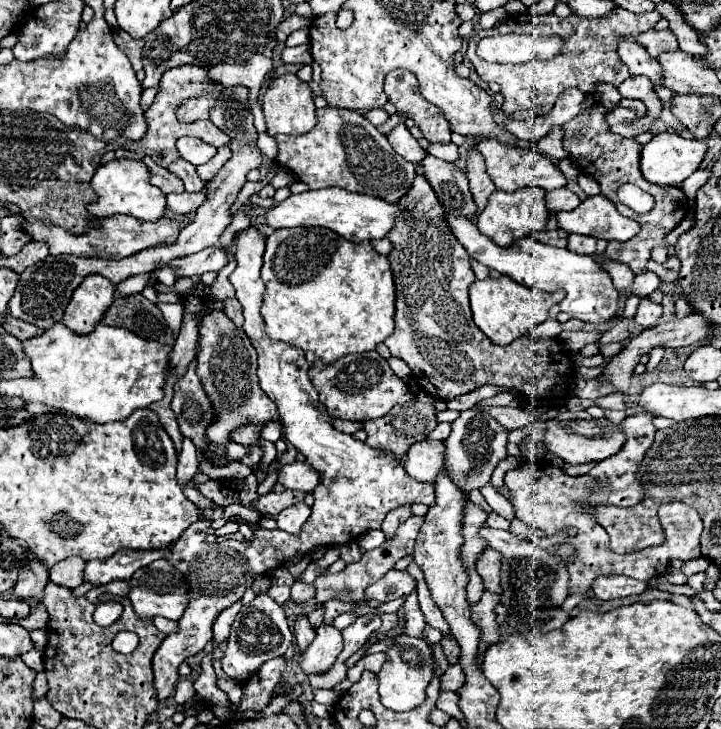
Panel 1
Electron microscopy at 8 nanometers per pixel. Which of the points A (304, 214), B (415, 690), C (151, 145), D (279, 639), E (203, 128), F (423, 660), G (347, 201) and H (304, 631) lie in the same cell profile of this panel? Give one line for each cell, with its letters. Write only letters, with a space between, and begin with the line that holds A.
A G
B F
C E
D
H

